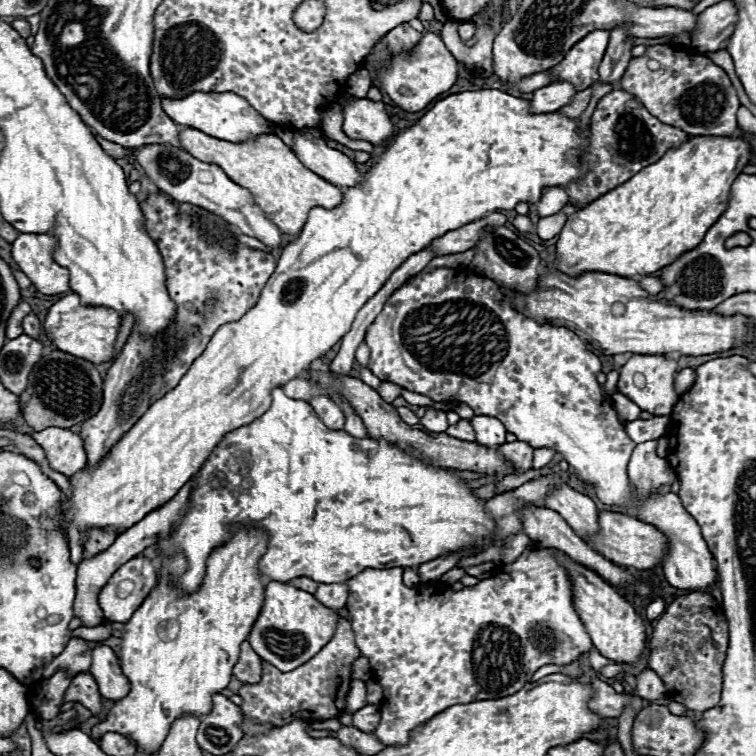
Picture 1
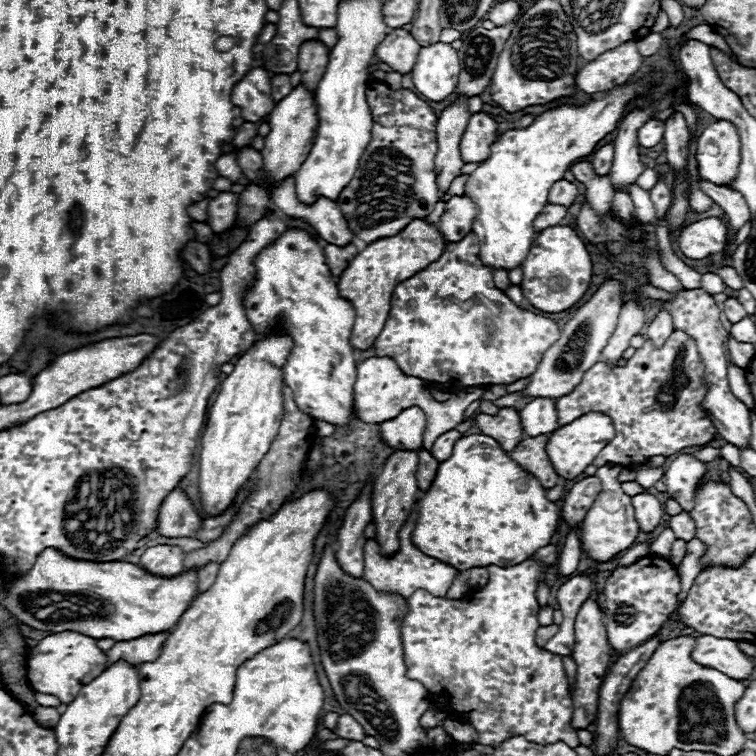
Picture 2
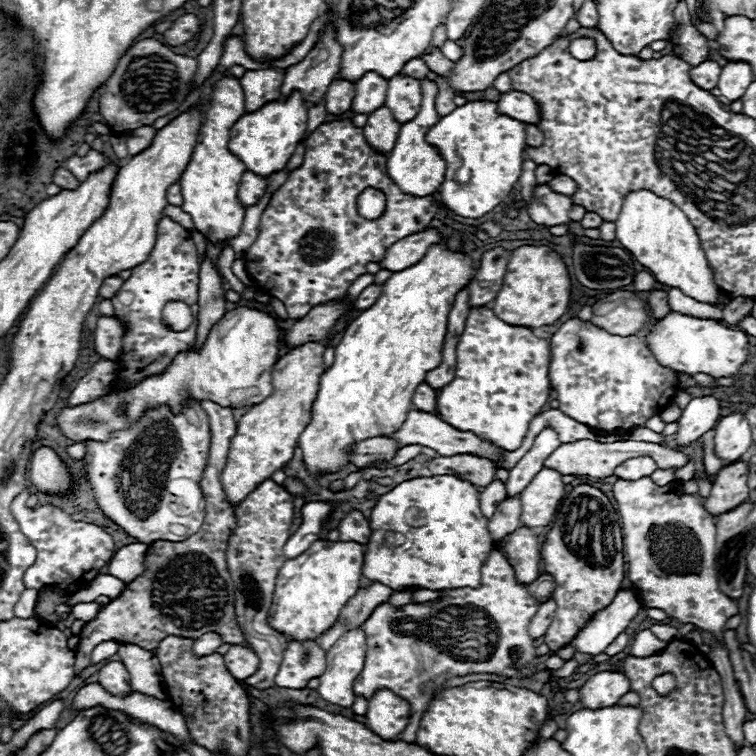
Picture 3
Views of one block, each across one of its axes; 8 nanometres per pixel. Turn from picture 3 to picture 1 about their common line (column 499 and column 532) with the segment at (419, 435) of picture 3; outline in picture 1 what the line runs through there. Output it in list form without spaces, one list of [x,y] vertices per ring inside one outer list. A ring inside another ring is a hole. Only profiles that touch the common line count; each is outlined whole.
[[[516,440],[516,442],[506,442],[498,448],[504,458],[508,462],[514,464],[514,468],[522,468],[522,470],[528,470],[532,468],[532,454],[534,454],[534,448],[522,440]]]

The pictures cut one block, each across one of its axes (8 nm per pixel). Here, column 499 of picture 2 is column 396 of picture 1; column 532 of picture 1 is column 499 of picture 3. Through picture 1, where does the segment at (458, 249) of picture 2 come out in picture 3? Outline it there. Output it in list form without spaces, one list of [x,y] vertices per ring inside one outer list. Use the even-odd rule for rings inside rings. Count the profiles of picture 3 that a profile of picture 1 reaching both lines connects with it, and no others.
[[[472,308],[466,320],[466,328],[460,336],[456,348],[458,364],[456,374],[450,384],[438,390],[438,416],[446,420],[450,426],[462,432],[474,432],[478,438],[498,444],[504,450],[520,448],[530,420],[542,412],[544,404],[548,402],[550,394],[550,380],[548,380],[548,364],[550,364],[550,346],[546,340],[536,338],[530,328],[524,326],[510,326],[494,316],[490,308]]]

